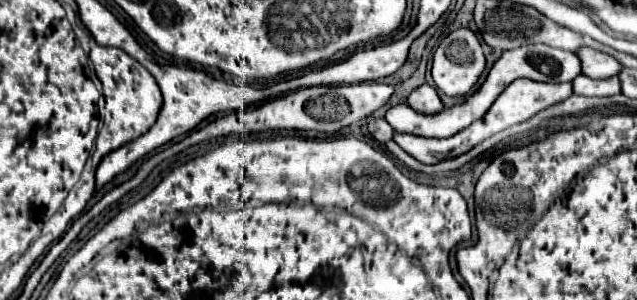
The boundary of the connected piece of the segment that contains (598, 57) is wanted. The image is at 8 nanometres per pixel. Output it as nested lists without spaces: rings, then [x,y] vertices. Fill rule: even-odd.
[[[581,46],[575,54],[581,60],[581,72],[589,78],[609,78],[609,76],[619,74],[619,70],[621,70],[621,64],[617,64],[615,58],[611,58],[603,52],[597,52],[593,48]]]

